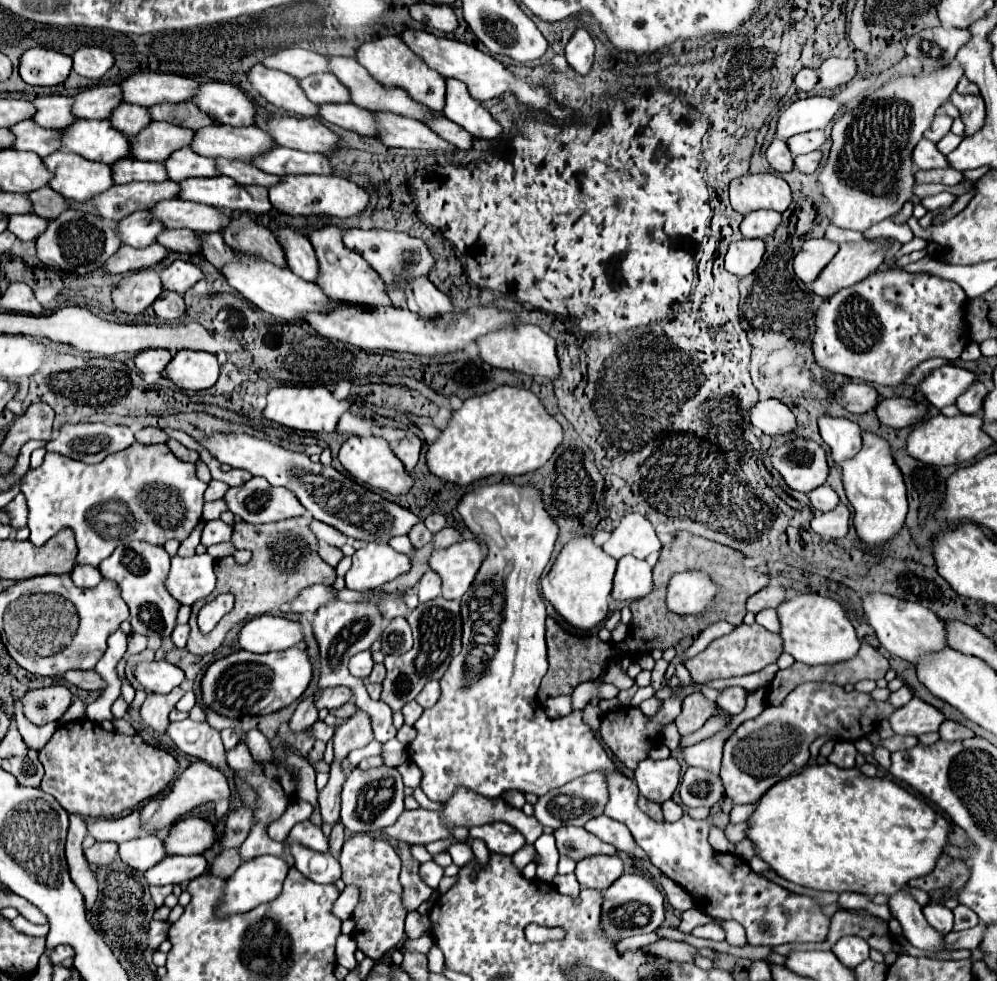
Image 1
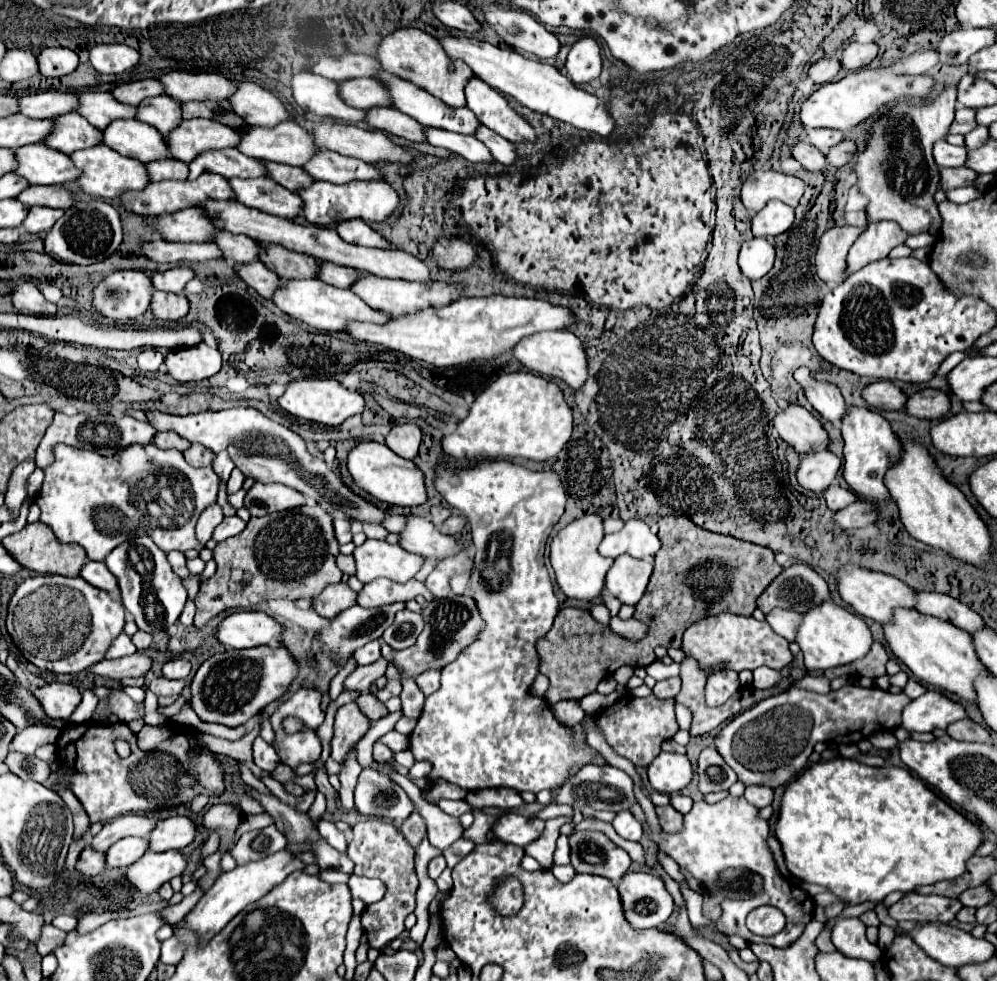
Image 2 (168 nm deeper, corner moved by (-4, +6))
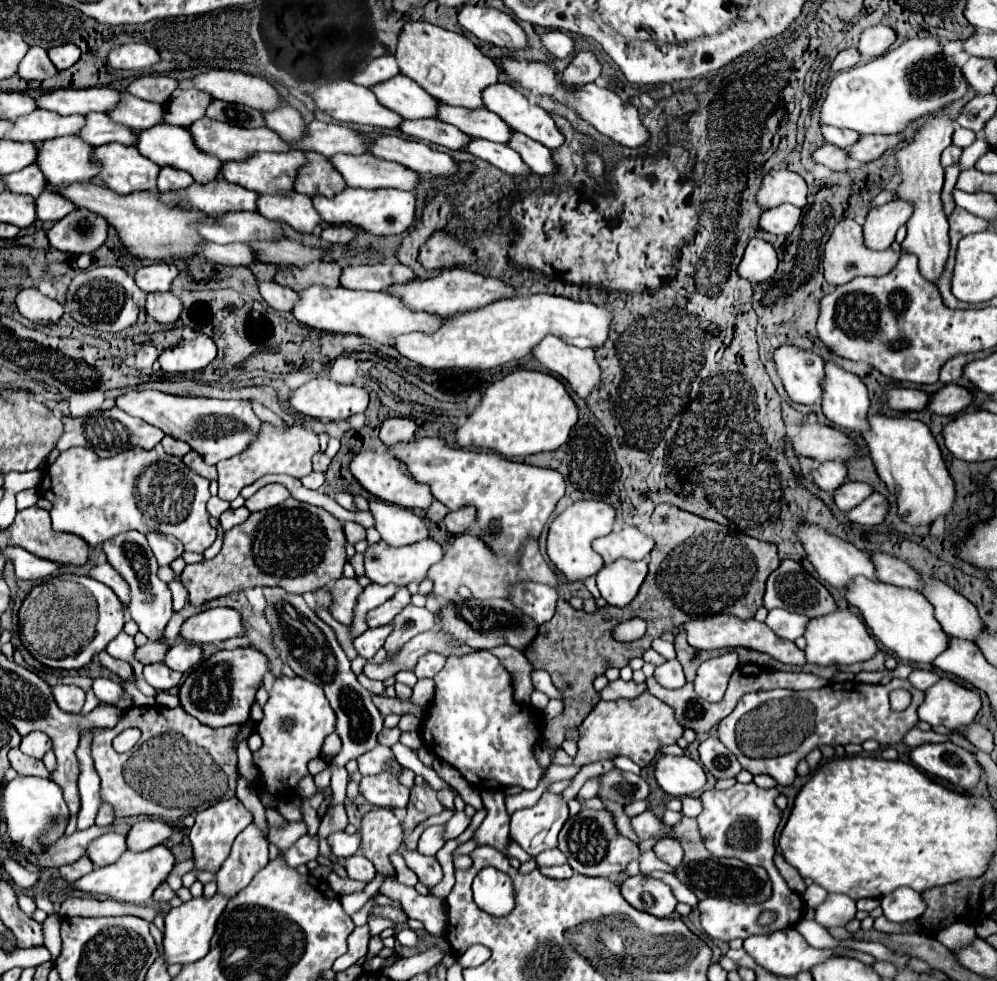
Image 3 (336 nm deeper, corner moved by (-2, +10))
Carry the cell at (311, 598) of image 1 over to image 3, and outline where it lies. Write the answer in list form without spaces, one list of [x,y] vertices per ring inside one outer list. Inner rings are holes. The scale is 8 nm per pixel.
[[[341,577],[339,581],[335,581],[331,587],[329,587],[329,593],[331,593],[331,615],[343,623],[343,625],[351,625],[351,619],[353,619],[353,607],[355,607],[355,599],[357,595],[363,591],[363,587],[355,581],[355,579],[347,579],[347,577]]]

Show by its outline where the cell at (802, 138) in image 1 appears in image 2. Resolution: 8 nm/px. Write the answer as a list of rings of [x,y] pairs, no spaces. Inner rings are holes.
[[[807,129],[807,141],[817,149],[821,149],[823,153],[827,153],[831,147],[841,143],[843,139],[845,135],[835,129]]]

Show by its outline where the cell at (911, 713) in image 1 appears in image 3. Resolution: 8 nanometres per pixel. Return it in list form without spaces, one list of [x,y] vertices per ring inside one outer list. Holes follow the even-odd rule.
[[[939,679],[933,687],[925,691],[925,699],[917,713],[921,721],[929,725],[945,725],[947,729],[957,729],[975,719],[981,709],[981,697],[951,679]]]

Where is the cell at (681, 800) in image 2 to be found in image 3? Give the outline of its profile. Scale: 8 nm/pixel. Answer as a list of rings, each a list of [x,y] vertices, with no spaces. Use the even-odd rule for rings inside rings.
[[[685,795],[681,797],[681,803],[683,803],[683,809],[681,813],[687,815],[687,817],[697,817],[701,813],[701,801],[697,797],[691,797],[691,795]]]

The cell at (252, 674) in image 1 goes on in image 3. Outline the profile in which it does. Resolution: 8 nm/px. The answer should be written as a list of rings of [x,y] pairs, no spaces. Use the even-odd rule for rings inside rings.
[[[239,647],[233,651],[217,651],[201,661],[179,689],[181,707],[209,727],[245,725],[249,721],[255,693],[269,671],[269,659],[255,647]]]

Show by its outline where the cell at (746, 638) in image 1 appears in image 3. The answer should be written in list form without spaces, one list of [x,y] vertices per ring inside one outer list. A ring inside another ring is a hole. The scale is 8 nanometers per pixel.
[[[719,613],[719,615],[711,615],[711,617],[699,617],[699,619],[691,619],[685,625],[685,633],[689,639],[689,645],[695,649],[703,649],[703,651],[711,651],[711,649],[737,649],[737,647],[745,647],[745,649],[753,649],[759,653],[767,653],[773,659],[781,661],[781,663],[791,663],[791,665],[803,665],[805,663],[805,655],[801,649],[797,649],[795,643],[785,641],[781,637],[777,637],[765,623],[759,623],[755,619],[739,619],[735,615],[729,613]]]

